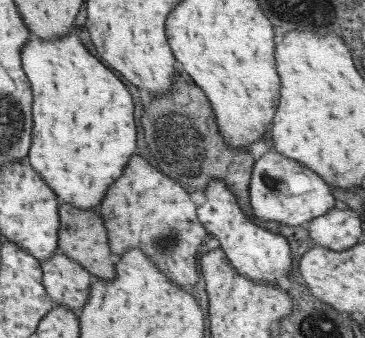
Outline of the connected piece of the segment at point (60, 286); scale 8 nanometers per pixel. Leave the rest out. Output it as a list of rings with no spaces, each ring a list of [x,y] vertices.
[[[57,251],[40,262],[42,284],[55,305],[64,305],[79,316],[86,304],[93,275],[69,256]]]

